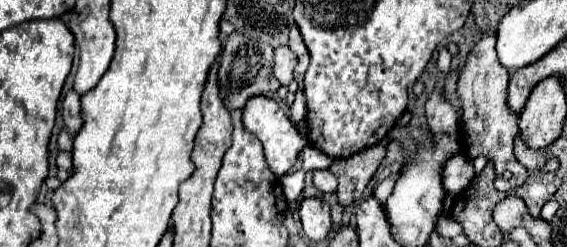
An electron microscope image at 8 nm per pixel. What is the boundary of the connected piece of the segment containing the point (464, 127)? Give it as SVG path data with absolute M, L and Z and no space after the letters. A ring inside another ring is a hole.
M485 35L471 49L457 81L457 97L461 103L461 137L469 159L483 155L495 167L495 187L499 191L517 189L527 179L527 169L513 153L513 139L517 137L517 113L507 103L509 71L497 61L495 35ZM509 171L511 179L505 181L503 173Z

